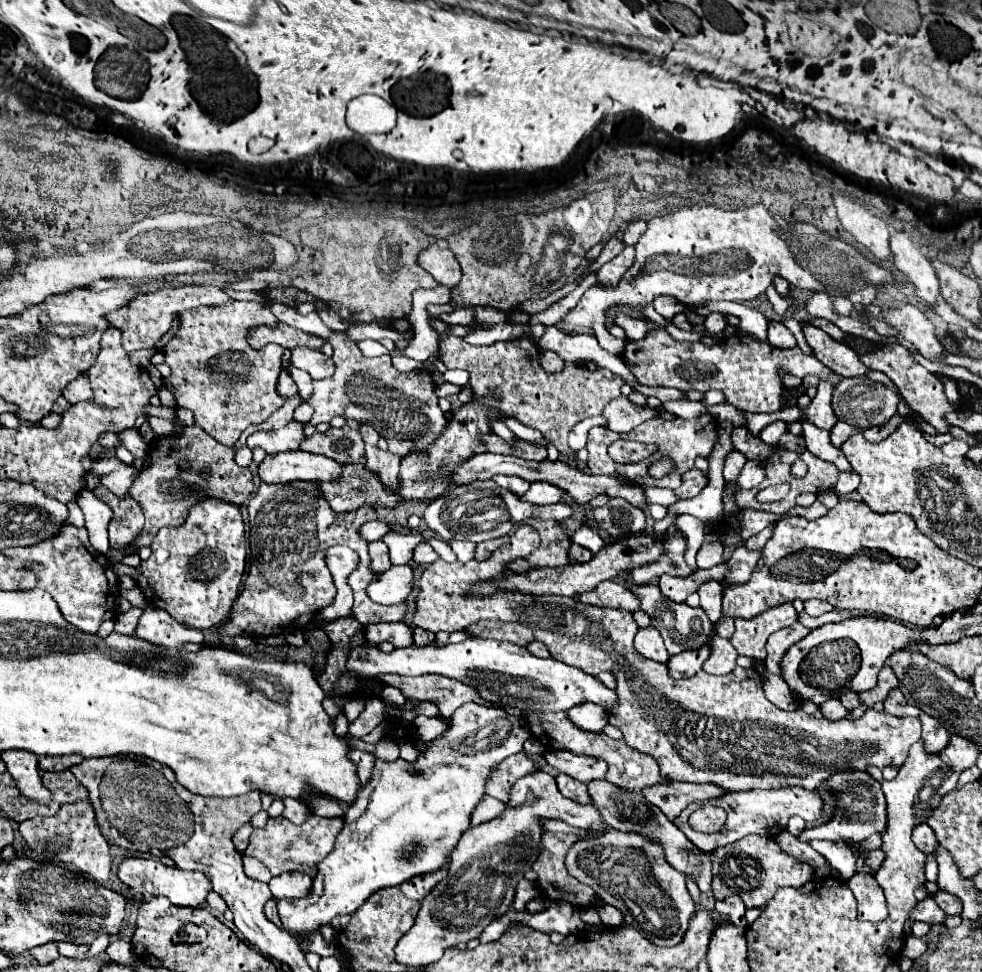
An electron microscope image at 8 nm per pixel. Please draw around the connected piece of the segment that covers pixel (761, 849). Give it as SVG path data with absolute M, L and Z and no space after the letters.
M755 834L713 850L711 860L713 860L713 884L711 884L713 898L723 900L727 896L737 894L741 896L747 908L761 908L773 898L777 888L803 886L813 876L813 868L809 868L809 864L801 864L791 856L785 856L785 852L777 848L773 838L763 838Z

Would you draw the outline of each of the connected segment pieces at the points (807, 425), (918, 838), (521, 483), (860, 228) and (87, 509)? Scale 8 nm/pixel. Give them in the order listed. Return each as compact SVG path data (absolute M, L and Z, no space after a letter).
M803 420L801 424L803 424L803 438L807 442L807 448L815 456L821 458L821 460L833 462L839 470L851 470L851 464L847 462L845 454L831 444L830 431L817 428L807 420Z
M919 824L917 828L913 828L913 842L923 854L935 854L937 838L935 832L929 828L929 824Z
M496 475L493 477L493 480L499 484L501 488L511 490L511 492L517 494L517 496L523 496L523 494L529 490L529 482L516 476Z
M835 196L833 204L843 228L851 232L859 244L863 244L877 260L891 258L889 228L879 216L871 214L863 204L845 196Z
M83 490L77 498L77 504L81 506L81 510L85 514L85 528L89 530L91 546L101 554L107 554L109 552L107 526L113 516L111 508L107 504L103 504L101 500L97 500L91 490Z

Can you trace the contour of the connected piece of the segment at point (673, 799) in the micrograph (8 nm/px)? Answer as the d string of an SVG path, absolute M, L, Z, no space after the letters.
M671 782L671 784L657 784L653 788L645 788L643 796L661 808L661 812L673 822L681 810L697 800L711 800L723 796L725 790L717 788L717 784L689 784L689 782Z

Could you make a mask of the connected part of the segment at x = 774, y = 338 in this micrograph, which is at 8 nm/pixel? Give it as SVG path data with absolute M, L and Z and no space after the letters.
M771 320L769 322L769 328L767 328L767 340L769 344L773 346L779 346L779 348L793 348L797 344L795 336L777 320Z

